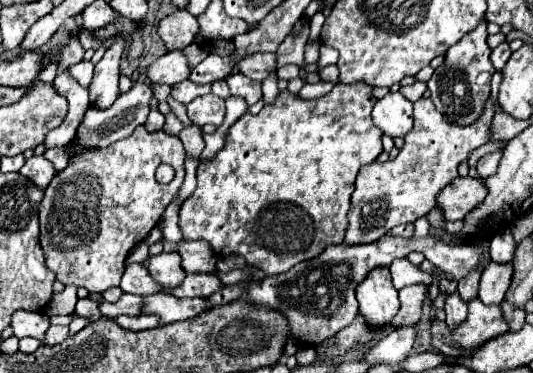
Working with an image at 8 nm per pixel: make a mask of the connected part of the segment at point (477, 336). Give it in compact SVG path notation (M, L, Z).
M480 298L468 302L468 318L450 330L450 336L464 350L474 350L486 340L508 332L500 306L484 306Z

